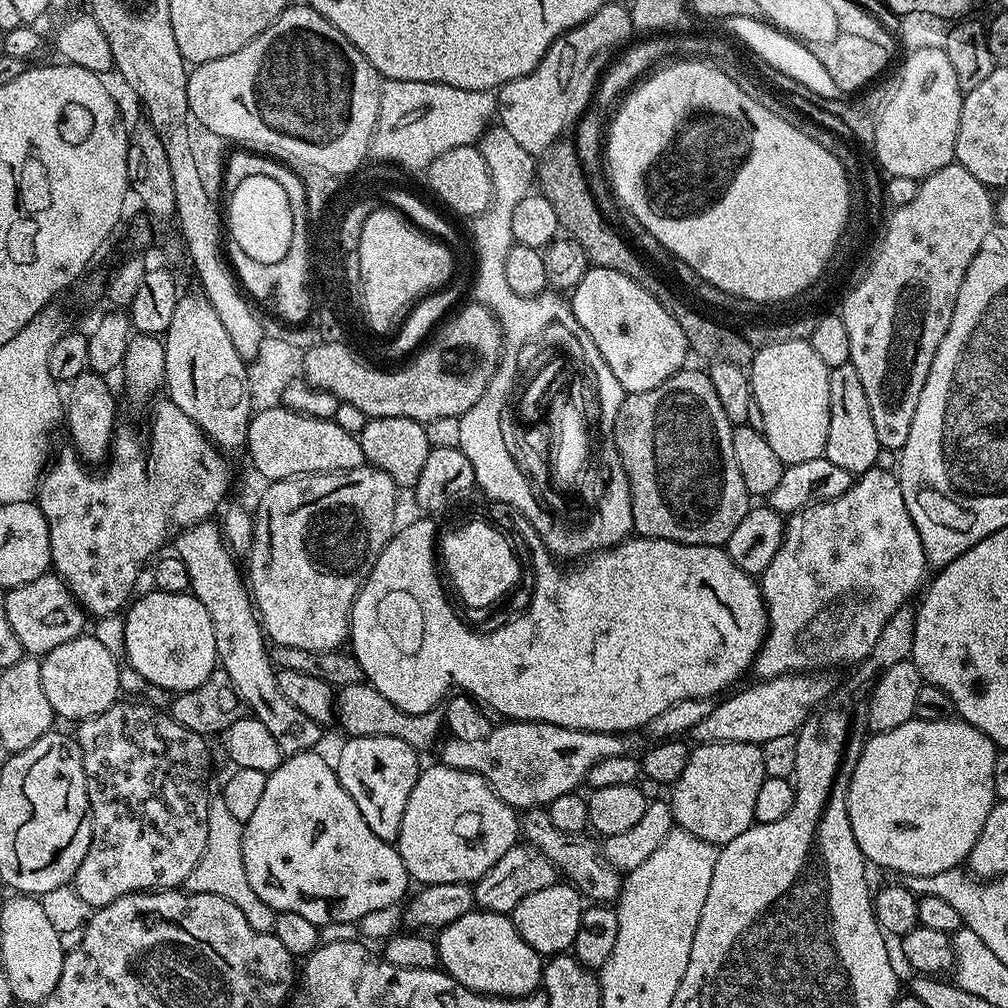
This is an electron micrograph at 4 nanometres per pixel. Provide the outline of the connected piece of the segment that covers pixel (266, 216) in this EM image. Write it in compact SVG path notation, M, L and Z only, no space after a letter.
M273 179L248 180L240 188L239 194L229 195L226 208L226 228L232 231L232 240L245 252L253 264L264 260L282 262L284 248L288 246L288 236L292 236L292 220L288 220L288 204L284 204L284 192Z

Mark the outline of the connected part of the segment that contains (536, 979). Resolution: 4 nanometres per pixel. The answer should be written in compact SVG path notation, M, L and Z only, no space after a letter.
M483 910L467 912L462 918L458 918L447 924L445 928L439 929L435 942L440 955L439 967L471 992L482 992L486 996L515 998L533 995L541 987L544 974L542 957L524 941L522 934L518 934L511 915Z

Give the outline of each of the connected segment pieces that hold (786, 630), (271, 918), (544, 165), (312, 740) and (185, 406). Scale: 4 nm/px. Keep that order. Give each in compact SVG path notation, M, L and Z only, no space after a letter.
M874 467L869 472L859 473L853 479L850 490L846 490L846 494L833 500L824 500L821 504L811 504L802 510L791 513L784 526L784 541L782 546L778 546L778 554L774 554L774 558L770 558L770 566L766 566L766 570L759 573L758 576L760 594L764 598L764 605L768 608L768 633L765 634L764 642L761 644L759 652L756 653L754 672L760 675L757 677L761 681L766 681L775 676L784 676L788 672L816 674L821 670L828 670L824 668L836 668L839 664L856 666L867 661L868 655L874 650L874 646L886 626L886 622L890 622L892 615L909 603L908 599L916 591L918 591L917 593L921 591L922 585L925 583L924 571L929 571L929 568L928 559L924 556L922 538L906 510L906 498L902 498L902 486L895 471L887 472Z
M213 795L206 810L206 850L202 850L198 866L194 866L194 870L185 878L183 887L189 892L218 894L234 902L234 906L238 906L238 910L246 914L246 922L250 922L254 930L271 932L276 921L276 912L266 902L262 902L258 894L254 894L254 886L250 886L250 878L246 878L246 862L242 862L243 833L244 821L234 818L223 795Z
M561 138L548 147L547 152L539 157L536 165L536 184L539 195L554 206L554 214L558 214L561 229L571 239L578 241L582 250L588 255L589 261L597 268L618 270L618 274L626 274L634 282L638 282L647 290L655 300L663 306L668 305L668 300L673 300L677 293L672 288L667 288L642 261L636 257L636 252L608 225L606 217L600 213L592 192L588 189L589 177L585 176L582 166L578 162L576 147L571 139Z
M201 522L181 531L180 537L176 540L174 552L175 555L182 558L182 562L186 562L186 570L190 574L191 595L197 596L204 603L210 614L210 622L214 622L214 642L216 643L216 659L219 667L223 668L226 674L230 674L230 682L234 682L247 711L255 716L258 722L262 722L262 726L266 726L266 730L270 730L270 734L278 742L278 750L282 750L285 756L293 756L299 752L311 752L317 747L316 743L320 740L321 725L316 724L314 718L306 718L306 714L302 714L302 710L298 710L294 706L294 702L290 702L286 698L286 694L282 694L282 690L278 690L276 685L277 669L272 663L269 649L267 647L264 649L266 633L252 603L251 591L241 569L239 572L235 562L232 561L234 553L228 547L227 540L224 539L221 525L212 523Z
M188 292L185 296L183 293L177 299L170 326L162 333L166 354L164 388L167 399L172 400L174 406L178 406L178 410L190 418L190 422L197 424L217 449L232 452L235 448L243 449L248 442L250 412L245 407L248 369L238 350L234 350L234 342L230 342L230 334L226 334L212 303L207 296L196 292Z

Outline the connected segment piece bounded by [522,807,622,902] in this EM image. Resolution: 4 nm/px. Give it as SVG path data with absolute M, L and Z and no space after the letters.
M543 807L530 808L522 816L522 836L527 843L534 845L556 867L557 873L567 883L575 886L581 897L592 902L612 902L620 895L622 873L607 860L601 845L592 840L567 836L554 822L550 822L550 814Z

